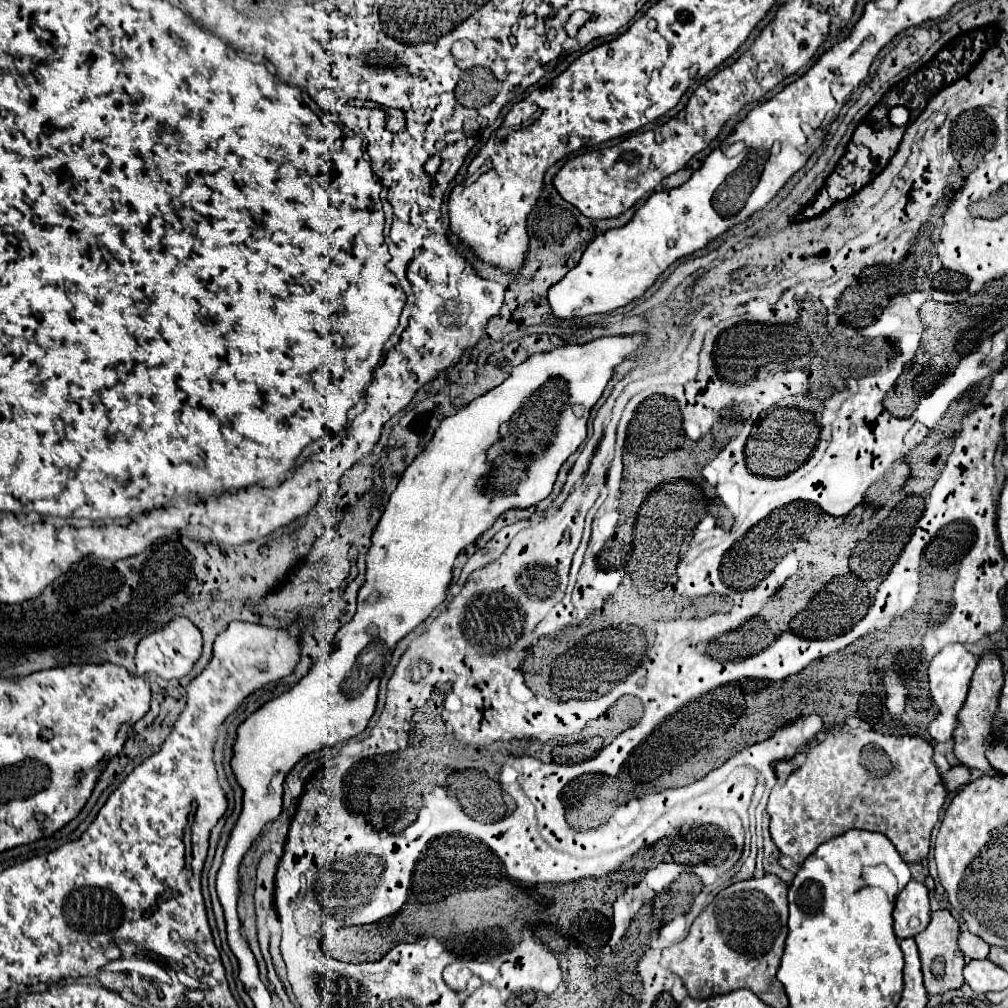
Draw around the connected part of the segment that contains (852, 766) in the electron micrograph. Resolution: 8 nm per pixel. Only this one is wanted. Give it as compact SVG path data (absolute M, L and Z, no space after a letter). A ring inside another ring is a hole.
M840 726L834 732L828 732L822 742L808 750L806 762L788 776L784 786L774 786L768 798L768 814L770 814L770 836L780 854L790 856L796 864L802 864L822 842L840 836L852 828L870 830L884 834L900 852L900 856L910 862L920 862L928 856L930 848L930 832L938 822L938 812L944 804L946 788L940 780L940 774L932 762L932 746L918 736L884 736L874 730ZM866 746L880 748L890 768L876 778L868 774L868 768L862 762L846 762L846 760L862 760L862 750Z

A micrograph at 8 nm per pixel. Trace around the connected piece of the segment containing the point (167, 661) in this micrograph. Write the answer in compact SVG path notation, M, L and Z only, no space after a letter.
M174 616L168 624L164 624L160 630L144 636L136 646L136 674L158 674L164 680L182 678L186 676L194 662L202 654L202 634L194 626L184 626L180 620L188 620L186 616Z

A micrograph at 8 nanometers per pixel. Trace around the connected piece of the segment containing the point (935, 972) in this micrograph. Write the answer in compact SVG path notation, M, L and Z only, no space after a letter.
M936 910L932 912L930 924L926 926L926 930L922 930L920 934L914 936L916 944L918 944L918 952L920 952L920 962L922 962L922 972L924 972L924 986L926 990L930 990L930 994L942 994L954 988L960 988L964 984L964 976L962 976L962 968L964 968L964 956L958 948L958 922L954 920L954 916L948 910Z

